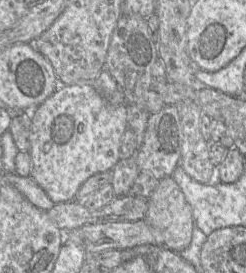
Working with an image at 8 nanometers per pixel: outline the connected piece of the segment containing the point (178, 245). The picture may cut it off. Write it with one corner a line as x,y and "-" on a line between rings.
172,176
162,178
149,196
144,220
162,232
166,248
180,253
189,246
194,228
192,208

